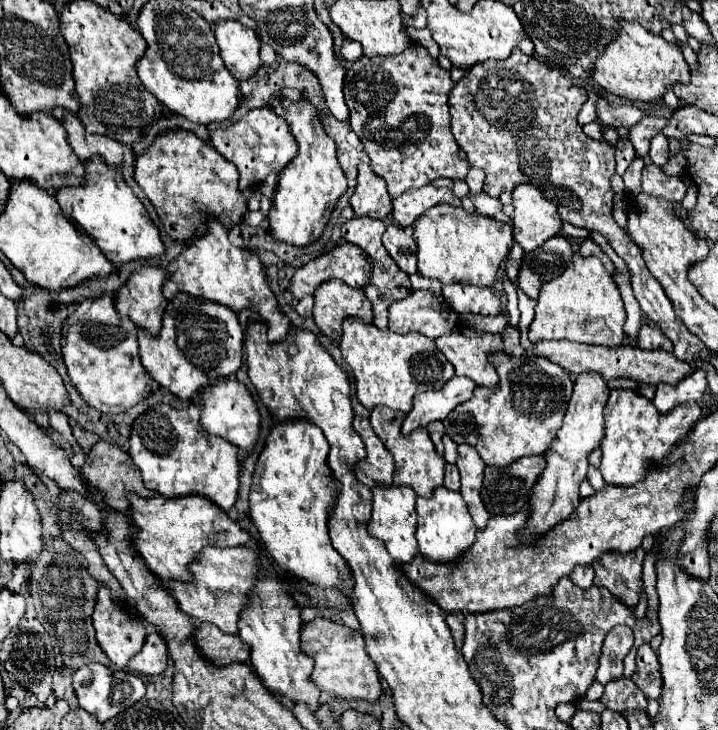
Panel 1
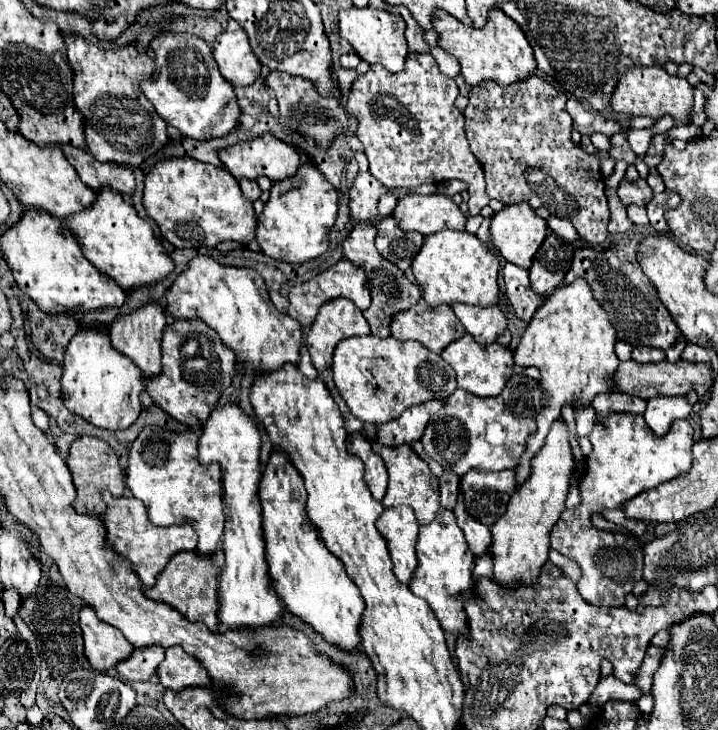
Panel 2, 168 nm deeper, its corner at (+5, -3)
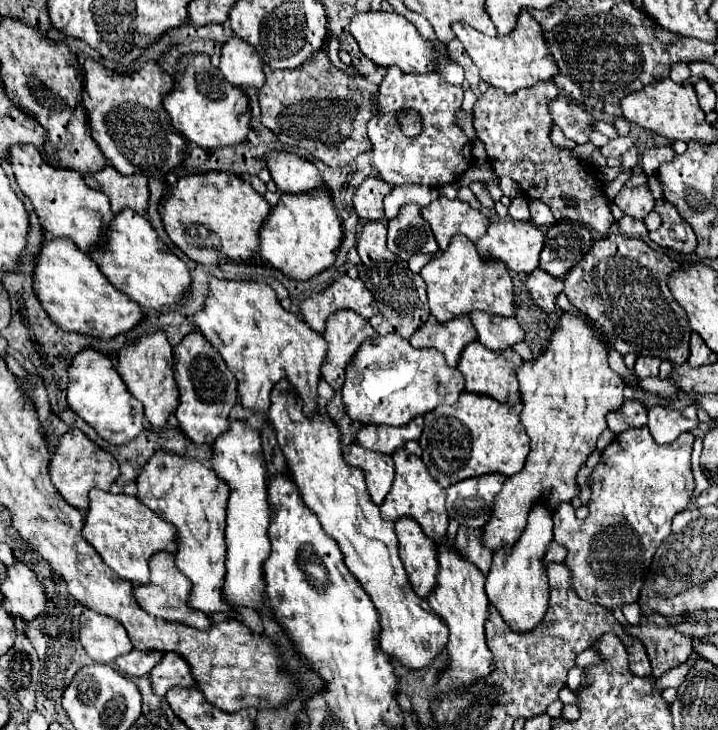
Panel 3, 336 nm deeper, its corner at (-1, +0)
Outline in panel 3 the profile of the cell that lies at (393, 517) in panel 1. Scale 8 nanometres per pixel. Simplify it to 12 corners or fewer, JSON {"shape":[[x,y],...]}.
{"shape":[[413,518],[395,522],[399,558],[421,600],[437,586],[437,548]]}

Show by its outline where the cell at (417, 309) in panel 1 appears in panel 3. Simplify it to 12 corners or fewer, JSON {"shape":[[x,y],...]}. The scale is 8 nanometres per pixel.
{"shape":[[429,316],[409,342],[437,348],[455,368],[463,348],[477,340],[469,316],[447,326]]}

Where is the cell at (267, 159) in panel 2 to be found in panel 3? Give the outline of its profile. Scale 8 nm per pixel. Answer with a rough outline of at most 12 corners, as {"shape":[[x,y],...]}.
{"shape":[[267,154],[277,188],[305,194],[323,184],[321,172],[297,154]]}

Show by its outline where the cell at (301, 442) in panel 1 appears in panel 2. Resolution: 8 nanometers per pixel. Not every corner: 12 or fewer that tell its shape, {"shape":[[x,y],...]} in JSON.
{"shape":[[273,451],[259,481],[265,559],[285,607],[355,649],[365,609]]}

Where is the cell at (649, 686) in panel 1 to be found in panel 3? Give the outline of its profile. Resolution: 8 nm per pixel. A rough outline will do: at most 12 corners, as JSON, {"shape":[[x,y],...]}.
{"shape":[[653,622],[623,626],[639,638],[655,678],[691,656],[693,636]]}

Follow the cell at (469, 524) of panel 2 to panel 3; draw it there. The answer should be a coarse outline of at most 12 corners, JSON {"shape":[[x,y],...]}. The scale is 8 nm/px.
{"shape":[[463,530],[455,548],[483,576],[493,552],[481,544],[481,530]]}

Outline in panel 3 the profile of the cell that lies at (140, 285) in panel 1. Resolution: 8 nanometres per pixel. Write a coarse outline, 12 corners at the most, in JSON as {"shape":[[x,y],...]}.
{"shape":[[163,332],[141,336],[117,360],[155,432],[179,406]]}

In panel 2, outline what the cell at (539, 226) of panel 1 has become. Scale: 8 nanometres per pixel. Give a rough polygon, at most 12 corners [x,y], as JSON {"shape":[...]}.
{"shape":[[527,201],[493,215],[503,259],[529,269],[547,221]]}

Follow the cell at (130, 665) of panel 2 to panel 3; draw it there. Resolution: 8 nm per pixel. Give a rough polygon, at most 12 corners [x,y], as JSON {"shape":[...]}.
{"shape":[[131,650],[115,660],[119,672],[149,674],[163,654],[157,650]]}

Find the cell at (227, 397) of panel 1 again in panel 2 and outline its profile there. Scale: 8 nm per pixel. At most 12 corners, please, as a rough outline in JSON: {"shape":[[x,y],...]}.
{"shape":[[215,407],[199,461],[223,471],[219,621],[269,627],[285,605],[261,537],[259,429]]}

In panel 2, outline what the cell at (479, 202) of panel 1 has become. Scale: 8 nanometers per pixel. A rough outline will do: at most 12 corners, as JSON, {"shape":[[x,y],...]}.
{"shape":[[429,53],[371,65],[345,109],[389,189],[453,177],[470,216],[489,204],[457,83]]}

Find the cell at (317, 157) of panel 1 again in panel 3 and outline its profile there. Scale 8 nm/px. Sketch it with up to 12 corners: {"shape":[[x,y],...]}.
{"shape":[[327,190],[283,194],[261,256],[289,280],[333,266],[341,222]]}

